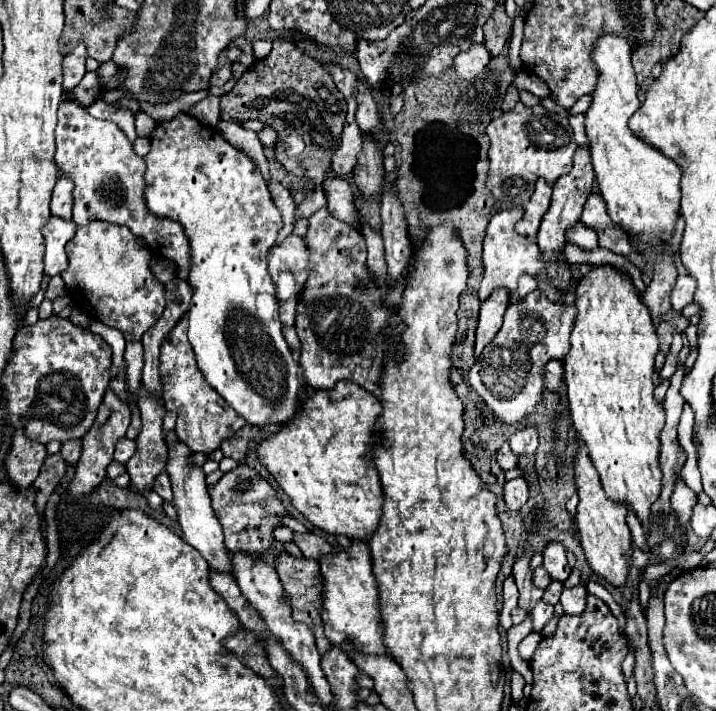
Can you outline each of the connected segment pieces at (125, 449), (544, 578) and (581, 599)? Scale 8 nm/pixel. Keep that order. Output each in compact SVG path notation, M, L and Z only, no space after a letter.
M122 439L122 441L118 441L114 459L120 461L120 463L128 463L128 459L134 455L134 449L136 449L136 441L130 441L130 439Z
M540 565L538 569L534 569L534 573L532 573L532 583L534 583L534 587L538 587L538 589L546 589L548 585L550 585L550 575L546 573L546 569Z
M576 585L572 589L564 589L560 597L560 605L564 607L566 615L580 615L586 605L586 587Z

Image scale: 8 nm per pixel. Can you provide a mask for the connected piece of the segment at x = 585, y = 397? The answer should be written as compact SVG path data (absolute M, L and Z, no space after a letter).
M600 265L586 275L576 287L576 323L570 335L570 353L564 357L564 383L568 395L568 411L576 433L588 447L590 459L600 475L602 487L608 499L626 503L632 507L648 529L650 507L662 491L662 469L658 469L658 457L662 451L660 433L666 423L664 405L654 397L654 357L658 355L656 327L648 309L638 297L630 277L622 271Z

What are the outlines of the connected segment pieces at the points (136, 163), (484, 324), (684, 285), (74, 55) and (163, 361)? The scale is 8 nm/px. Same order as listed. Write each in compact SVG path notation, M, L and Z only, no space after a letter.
M62 101L58 107L56 127L56 165L60 173L66 173L74 181L74 211L76 225L86 225L94 219L126 225L134 235L142 237L160 255L172 259L178 267L178 277L188 279L190 273L190 241L178 221L158 219L148 213L142 191L146 163L136 155L132 143L112 121L94 119L78 103Z
M496 289L486 299L486 303L482 303L480 317L478 317L478 329L476 329L476 347L474 347L474 355L476 357L494 339L494 335L500 331L500 327L502 327L502 315L504 315L506 307L510 305L508 295L510 293L506 289Z
M690 275L678 277L676 287L674 287L672 295L670 295L672 309L674 309L674 311L680 311L680 309L684 309L686 305L690 305L694 291L696 291L696 281L694 281L694 277L690 277Z
M78 45L72 53L68 53L64 57L64 91L74 89L74 85L78 85L86 73L86 47Z
M178 323L172 329L172 333L168 335L168 339L162 341L162 349L160 349L160 375L162 375L162 385L164 385L162 399L164 399L164 407L168 411L178 413L178 421L176 421L176 429L174 429L178 439L184 445L188 445L190 449L194 449L196 453L208 455L208 453L216 451L222 445L222 441L230 439L238 429L242 429L246 425L246 421L242 421L242 417L234 409L230 409L222 401L222 397L202 377L202 373L196 365L192 347L188 343L186 329L188 329L186 323Z

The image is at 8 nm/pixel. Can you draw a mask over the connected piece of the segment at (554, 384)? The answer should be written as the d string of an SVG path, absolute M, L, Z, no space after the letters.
M550 361L546 365L544 379L546 379L548 391L558 391L562 387L562 361Z

